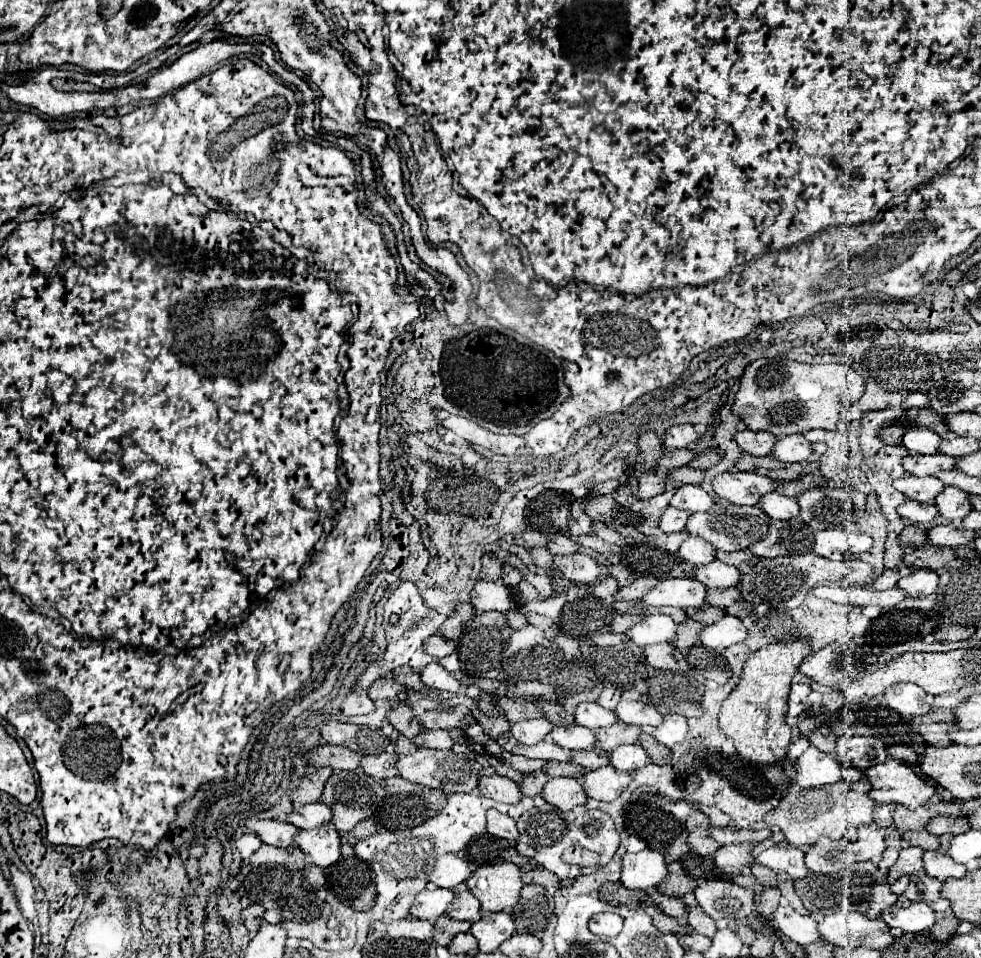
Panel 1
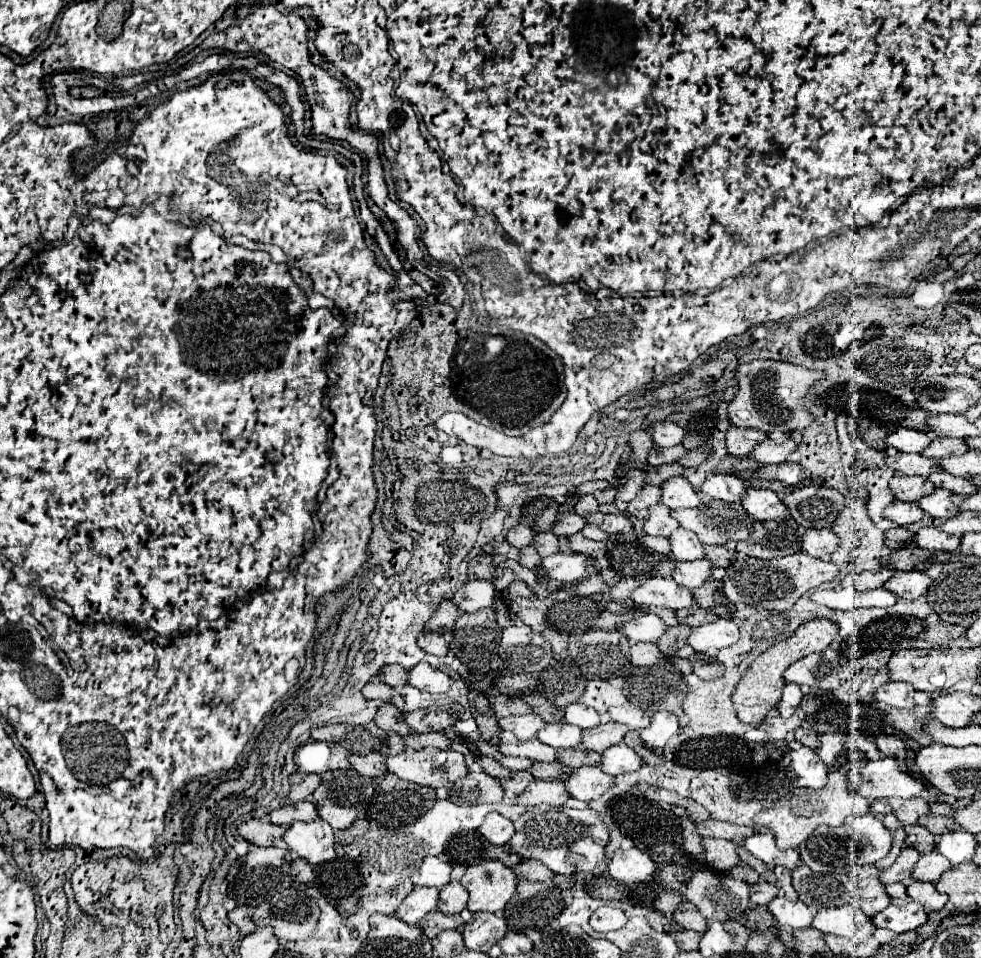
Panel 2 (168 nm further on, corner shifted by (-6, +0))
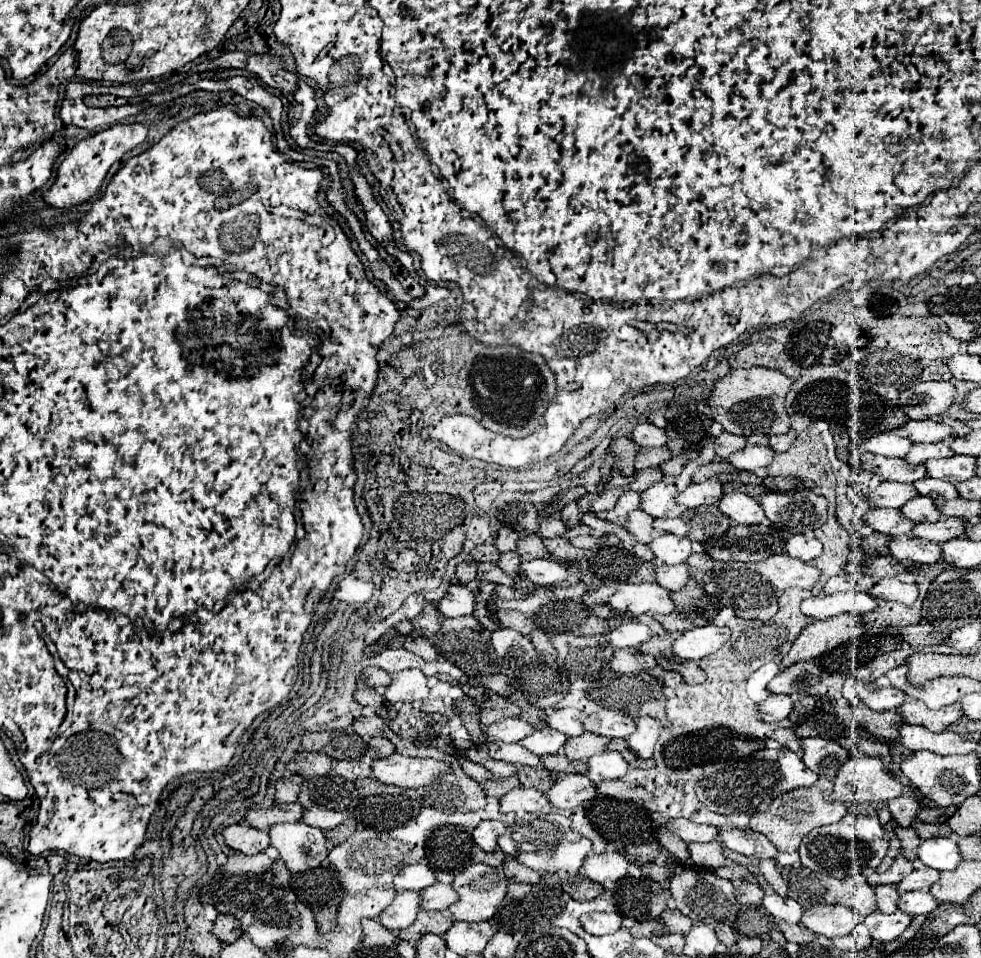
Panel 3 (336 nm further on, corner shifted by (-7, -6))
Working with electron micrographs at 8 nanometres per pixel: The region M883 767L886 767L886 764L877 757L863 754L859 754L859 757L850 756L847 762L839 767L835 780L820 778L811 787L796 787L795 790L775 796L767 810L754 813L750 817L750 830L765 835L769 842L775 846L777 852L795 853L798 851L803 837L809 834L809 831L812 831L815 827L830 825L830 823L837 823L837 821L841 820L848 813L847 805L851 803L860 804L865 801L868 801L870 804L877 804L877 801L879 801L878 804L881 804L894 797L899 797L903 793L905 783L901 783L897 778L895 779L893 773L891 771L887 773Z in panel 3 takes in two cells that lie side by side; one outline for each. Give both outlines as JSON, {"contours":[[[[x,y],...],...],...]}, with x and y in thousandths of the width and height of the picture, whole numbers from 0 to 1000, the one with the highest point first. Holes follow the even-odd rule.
{"contours":[[[[876,787],[876,790],[867,790],[862,796],[859,796],[852,806],[851,814],[848,814],[850,824],[848,833],[856,838],[881,838],[885,836],[887,839],[898,839],[908,835],[911,832],[916,832],[920,828],[923,817],[918,817],[912,813],[910,807],[904,807],[900,801],[903,801],[901,795],[894,790]]],[[[836,812],[827,822],[811,822],[810,825],[790,831],[782,846],[765,853],[765,866],[780,872],[792,889],[810,890],[825,867],[831,863],[853,859],[864,849],[862,838],[856,838],[847,832],[849,824],[848,814]]]]}

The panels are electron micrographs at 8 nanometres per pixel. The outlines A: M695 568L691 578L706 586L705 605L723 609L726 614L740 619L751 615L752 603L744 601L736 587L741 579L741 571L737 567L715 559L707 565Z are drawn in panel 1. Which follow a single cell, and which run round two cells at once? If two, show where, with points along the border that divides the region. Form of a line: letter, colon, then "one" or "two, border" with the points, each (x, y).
A: two, border (735, 586), (721, 588), (707, 589)

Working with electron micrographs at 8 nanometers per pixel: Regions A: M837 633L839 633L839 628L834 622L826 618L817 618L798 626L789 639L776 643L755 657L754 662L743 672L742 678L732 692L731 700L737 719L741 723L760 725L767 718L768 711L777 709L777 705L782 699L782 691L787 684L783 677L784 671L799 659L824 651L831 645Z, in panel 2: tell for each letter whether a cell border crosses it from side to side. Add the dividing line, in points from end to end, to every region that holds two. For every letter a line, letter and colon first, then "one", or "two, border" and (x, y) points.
A: one

